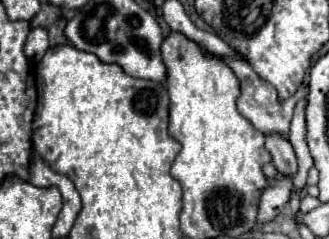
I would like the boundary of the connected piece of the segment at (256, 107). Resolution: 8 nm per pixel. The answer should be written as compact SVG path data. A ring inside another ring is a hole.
M216 56L216 58L220 58L222 62L226 62L226 64L232 68L232 72L236 74L238 82L240 82L240 96L238 96L238 102L236 102L236 104L238 104L238 112L240 112L240 114L242 114L242 116L244 116L256 130L260 130L260 132L264 132L264 134L280 132L280 134L288 136L288 128L290 128L290 120L292 120L292 112L294 112L294 104L301 98L307 96L309 91L308 86L300 86L292 98L288 98L284 104L278 104L276 90L274 90L270 84L262 82L262 80L256 76L256 72L250 68L248 62L238 60L238 58L228 58L228 56ZM260 90L262 90L262 96L258 96Z

